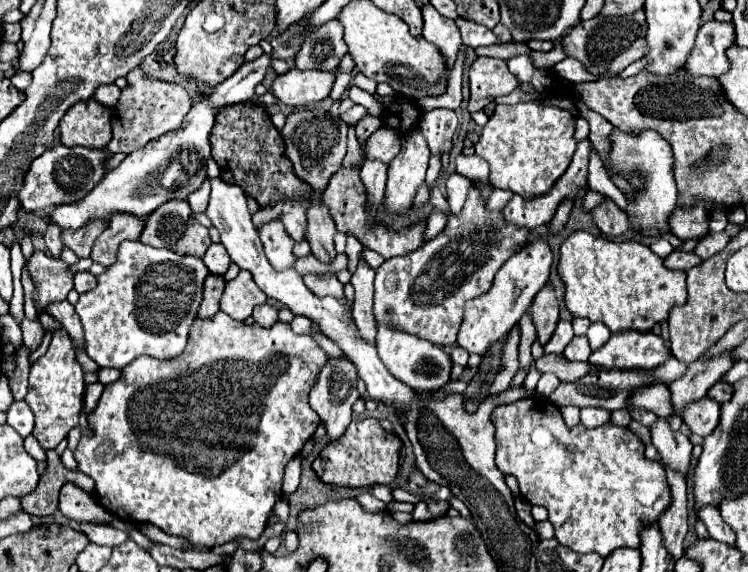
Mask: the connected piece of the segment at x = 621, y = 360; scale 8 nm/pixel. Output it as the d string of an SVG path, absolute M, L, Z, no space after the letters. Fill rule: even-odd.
M619 332L611 340L589 356L591 364L599 364L607 370L611 368L657 368L673 356L669 344L663 336L653 332L635 334Z

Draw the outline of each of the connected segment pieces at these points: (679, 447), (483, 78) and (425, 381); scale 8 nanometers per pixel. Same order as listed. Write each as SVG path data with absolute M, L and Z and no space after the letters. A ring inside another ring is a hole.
M659 418L651 426L651 438L653 438L653 446L659 452L659 462L663 466L675 468L675 472L687 478L691 464L691 448L693 448L689 438L683 436L681 432L673 432L663 418Z
M485 56L475 58L475 62L471 64L469 82L471 82L471 98L467 106L469 112L483 110L497 96L509 94L519 86L515 76L509 72L505 60Z
M377 324L377 352L381 362L387 366L387 370L401 380L403 384L411 386L417 392L435 392L441 386L449 382L451 376L451 356L437 344L431 344L423 338L411 336L407 332L401 332L391 326Z

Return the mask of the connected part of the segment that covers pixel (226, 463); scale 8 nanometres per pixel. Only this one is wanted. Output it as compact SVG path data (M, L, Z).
M217 312L209 320L197 318L191 326L191 336L185 352L169 362L155 360L149 356L139 356L131 364L127 364L121 372L121 378L113 384L107 384L103 390L103 396L97 404L97 410L89 414L89 426L93 428L93 436L81 436L75 454L75 460L79 464L79 470L85 472L89 478L95 480L95 496L103 508L107 508L113 516L119 516L125 522L143 522L143 524L155 524L167 534L183 536L191 544L199 546L215 546L231 542L235 536L247 536L247 538L259 538L263 528L267 526L267 518L273 512L273 506L277 500L283 498L283 470L285 464L297 456L303 448L303 444L315 434L317 426L321 424L317 412L309 406L309 392L315 386L315 380L319 372L323 370L323 364L327 364L329 356L323 352L323 348L315 342L313 336L299 336L291 330L289 324L277 322L271 328L263 326L247 326L243 322L231 320L225 312Z

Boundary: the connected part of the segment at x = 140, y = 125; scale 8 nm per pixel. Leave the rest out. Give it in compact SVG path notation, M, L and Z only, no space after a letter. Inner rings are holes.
M133 68L127 74L127 82L129 86L121 90L119 104L111 110L113 140L109 142L111 152L123 154L135 152L135 148L143 148L143 144L147 144L149 140L177 130L191 108L191 98L179 84L169 84L153 76L147 76L141 72L141 68Z

